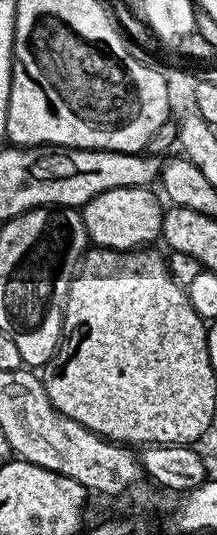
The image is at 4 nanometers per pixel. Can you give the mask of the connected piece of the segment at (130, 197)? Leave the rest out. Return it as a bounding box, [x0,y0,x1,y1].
[82,187,164,251]

